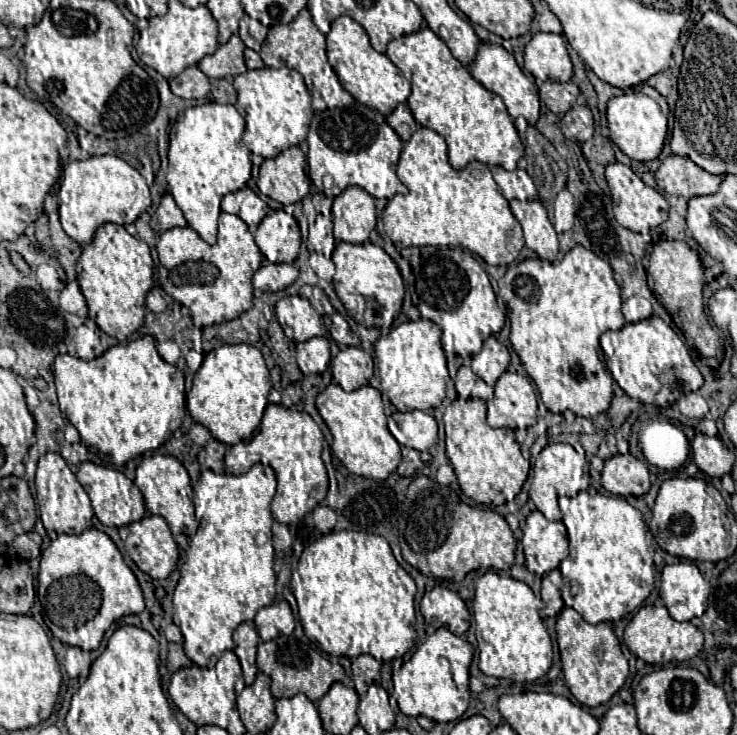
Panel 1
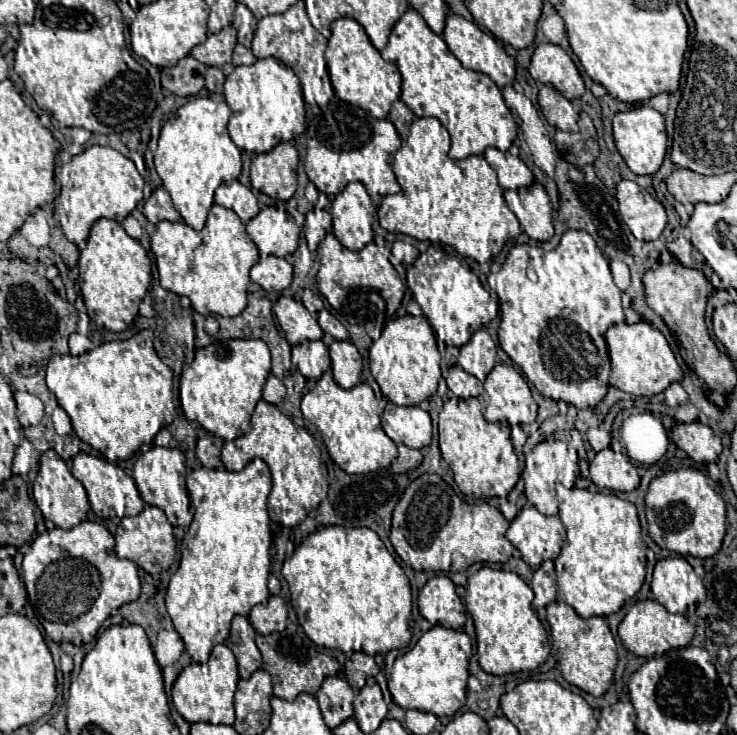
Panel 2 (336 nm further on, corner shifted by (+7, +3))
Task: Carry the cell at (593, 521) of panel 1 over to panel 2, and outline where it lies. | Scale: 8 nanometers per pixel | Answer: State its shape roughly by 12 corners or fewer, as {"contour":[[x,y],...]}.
{"contour":[[557,486],[557,596],[581,618],[646,576],[637,508]]}

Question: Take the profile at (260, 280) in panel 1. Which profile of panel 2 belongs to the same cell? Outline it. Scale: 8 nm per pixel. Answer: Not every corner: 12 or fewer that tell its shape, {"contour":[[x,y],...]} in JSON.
{"contour":[[263,256],[251,280],[265,292],[291,284],[293,266],[285,258]]}

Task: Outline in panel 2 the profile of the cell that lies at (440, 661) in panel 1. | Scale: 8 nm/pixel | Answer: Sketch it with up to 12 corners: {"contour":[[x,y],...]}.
{"contour":[[433,626],[395,660],[393,702],[435,716],[465,704],[471,638]]}

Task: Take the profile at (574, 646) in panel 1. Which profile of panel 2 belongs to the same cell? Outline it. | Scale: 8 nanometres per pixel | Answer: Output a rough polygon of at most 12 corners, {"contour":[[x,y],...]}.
{"contour":[[547,606],[563,678],[605,694],[617,664],[605,618]]}

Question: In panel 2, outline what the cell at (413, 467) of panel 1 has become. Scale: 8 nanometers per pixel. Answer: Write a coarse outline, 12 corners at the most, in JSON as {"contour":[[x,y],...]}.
{"contour":[[399,444],[391,464],[395,474],[415,470],[423,456],[419,450]]}

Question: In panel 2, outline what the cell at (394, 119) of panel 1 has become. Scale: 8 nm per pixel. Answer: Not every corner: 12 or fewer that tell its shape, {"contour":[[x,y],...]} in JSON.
{"contour":[[401,100],[391,104],[389,120],[405,140],[415,114]]}

